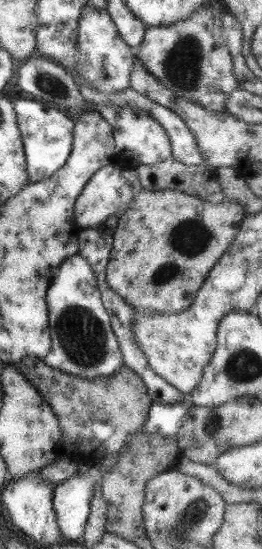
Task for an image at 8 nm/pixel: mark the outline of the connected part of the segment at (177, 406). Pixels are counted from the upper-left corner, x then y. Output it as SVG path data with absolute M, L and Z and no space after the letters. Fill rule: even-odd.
M189 400L173 401L167 404L152 403L147 420L139 431L144 432L144 434L156 432L162 436L172 436L177 440L186 412L189 412L192 405Z

